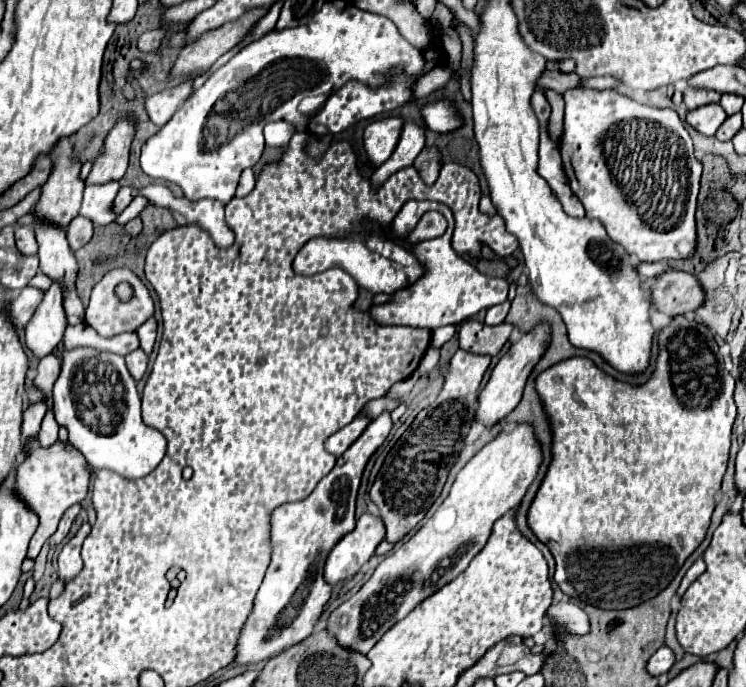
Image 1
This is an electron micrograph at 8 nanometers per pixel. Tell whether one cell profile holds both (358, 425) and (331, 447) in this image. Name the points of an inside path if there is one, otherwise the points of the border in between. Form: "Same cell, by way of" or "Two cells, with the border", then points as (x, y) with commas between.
Same cell, by way of (351, 436), (336, 437)

